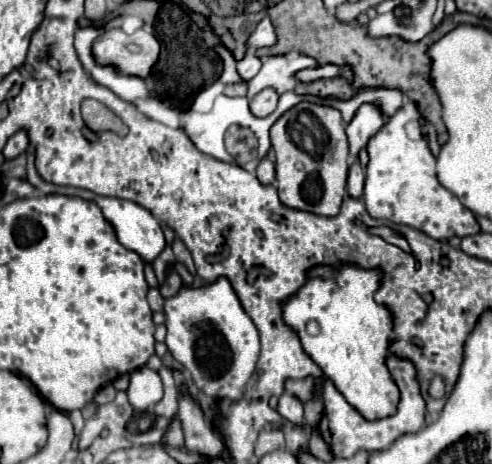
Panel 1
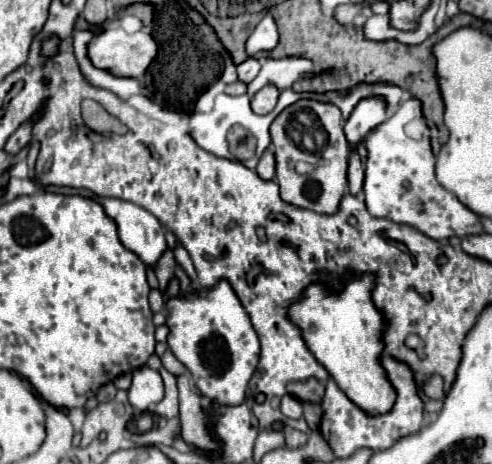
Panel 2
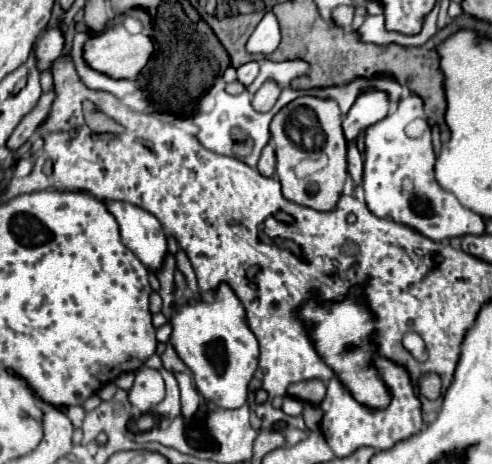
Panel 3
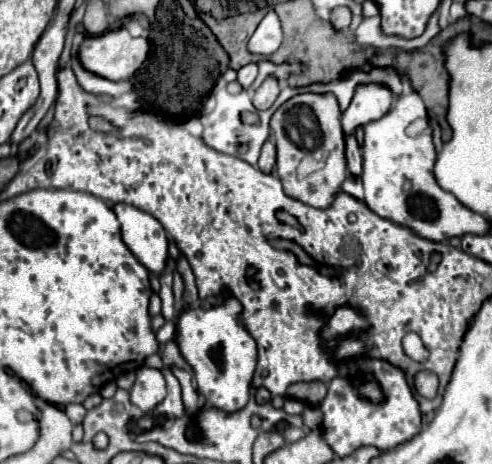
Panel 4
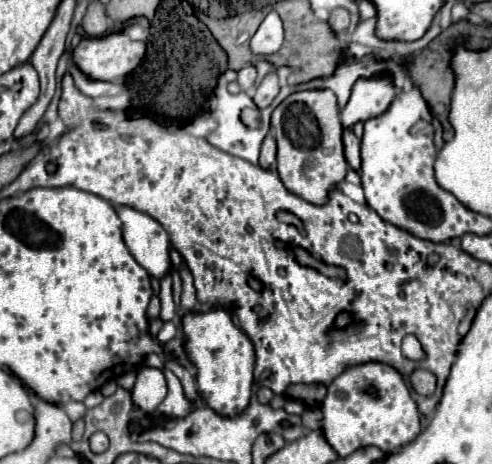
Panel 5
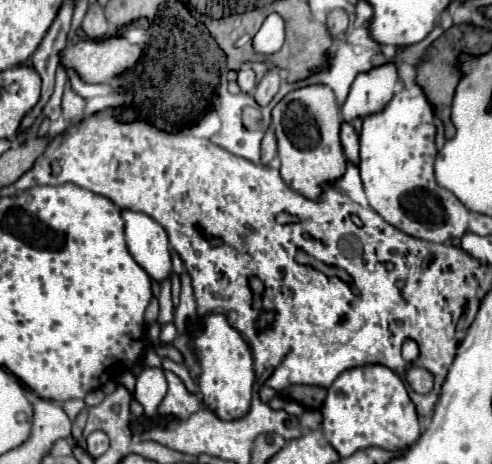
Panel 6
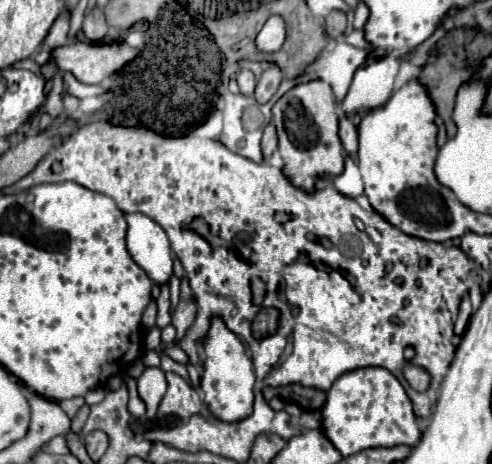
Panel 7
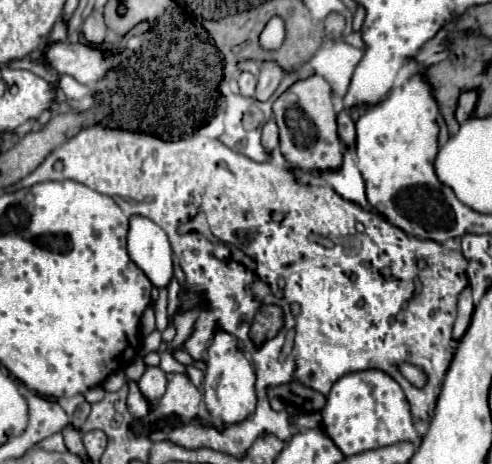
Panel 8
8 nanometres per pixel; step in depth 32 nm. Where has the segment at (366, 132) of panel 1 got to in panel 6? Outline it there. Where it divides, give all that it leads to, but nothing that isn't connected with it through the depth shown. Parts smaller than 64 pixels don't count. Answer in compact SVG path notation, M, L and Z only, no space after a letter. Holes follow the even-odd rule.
M386 62L382 66L360 72L352 82L350 94L342 104L342 118L352 122L358 116L380 112L394 96L394 84L398 80L396 64Z

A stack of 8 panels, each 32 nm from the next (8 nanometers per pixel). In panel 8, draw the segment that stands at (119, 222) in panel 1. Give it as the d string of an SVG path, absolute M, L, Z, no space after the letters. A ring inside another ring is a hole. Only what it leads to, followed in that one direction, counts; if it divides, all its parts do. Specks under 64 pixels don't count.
M132 216L128 232L128 254L156 288L166 288L174 276L172 246L166 232L148 218Z

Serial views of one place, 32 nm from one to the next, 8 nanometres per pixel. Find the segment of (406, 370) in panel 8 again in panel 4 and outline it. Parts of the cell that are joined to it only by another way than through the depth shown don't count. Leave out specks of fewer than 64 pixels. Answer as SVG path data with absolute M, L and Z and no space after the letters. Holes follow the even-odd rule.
M422 370L414 376L414 386L416 386L416 392L424 398L434 398L436 392L438 392L438 376L434 372L428 372L428 370Z

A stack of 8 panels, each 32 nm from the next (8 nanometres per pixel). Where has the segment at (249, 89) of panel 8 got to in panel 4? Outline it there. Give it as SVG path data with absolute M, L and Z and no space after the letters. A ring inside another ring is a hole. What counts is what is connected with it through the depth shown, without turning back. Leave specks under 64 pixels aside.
M246 64L244 68L238 70L238 82L242 84L244 90L248 90L248 88L252 86L256 74L258 74L258 66L256 66L256 64Z

